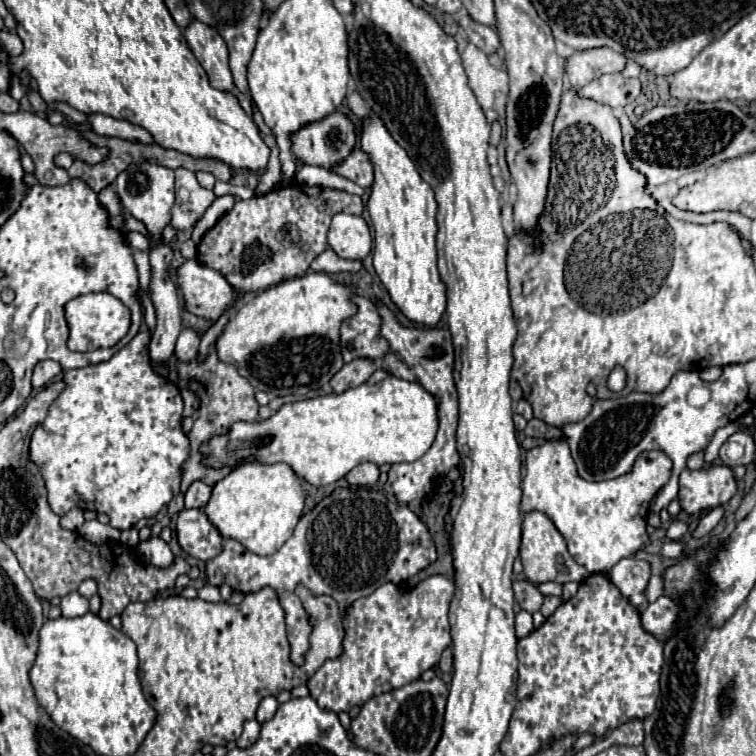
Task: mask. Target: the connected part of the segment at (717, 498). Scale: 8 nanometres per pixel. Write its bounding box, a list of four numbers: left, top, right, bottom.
[679,465,737,513]

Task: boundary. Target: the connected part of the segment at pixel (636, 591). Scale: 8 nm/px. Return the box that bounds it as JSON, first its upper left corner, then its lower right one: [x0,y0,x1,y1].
[607,557,649,613]

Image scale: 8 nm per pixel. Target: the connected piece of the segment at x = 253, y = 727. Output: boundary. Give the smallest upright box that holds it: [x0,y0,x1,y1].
[237,719,259,749]

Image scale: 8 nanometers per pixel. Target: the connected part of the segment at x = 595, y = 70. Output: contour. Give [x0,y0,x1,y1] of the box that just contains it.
[567,47,627,89]

